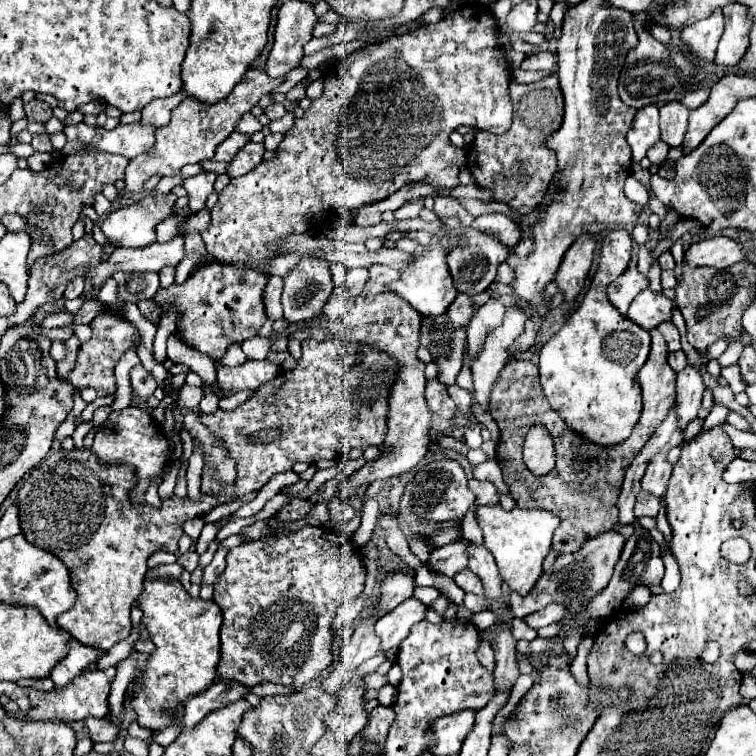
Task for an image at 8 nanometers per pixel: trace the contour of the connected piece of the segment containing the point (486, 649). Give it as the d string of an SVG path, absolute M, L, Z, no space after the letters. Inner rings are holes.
M482 640L480 646L478 646L478 660L486 668L494 668L494 650L492 650L492 646L486 640Z

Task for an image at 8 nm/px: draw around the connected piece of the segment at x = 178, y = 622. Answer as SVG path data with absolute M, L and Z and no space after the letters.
M146 578L144 594L138 596L138 606L142 610L142 624L154 642L154 652L148 656L142 674L134 680L130 692L130 704L138 714L138 724L148 730L164 730L170 722L178 722L180 710L188 698L208 690L216 680L216 666L220 658L220 624L222 612L214 600L192 598L182 588L178 580L162 580L162 578Z

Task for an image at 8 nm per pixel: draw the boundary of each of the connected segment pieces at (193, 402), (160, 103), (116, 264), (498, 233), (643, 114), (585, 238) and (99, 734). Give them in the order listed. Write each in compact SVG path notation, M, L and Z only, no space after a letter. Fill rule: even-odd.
M184 384L180 388L180 394L178 394L178 404L180 404L182 410L196 410L202 398L204 398L204 390L202 388Z
M180 90L174 96L166 96L166 98L156 98L154 102L150 102L144 110L142 110L142 124L152 124L156 128L168 124L170 120L170 112L172 108L176 108L182 100L186 98L186 92Z
M174 236L168 242L154 242L142 250L134 248L116 248L106 260L102 260L88 278L94 280L98 288L114 272L160 272L164 266L178 266L184 258L184 236Z
M484 214L484 216L478 216L472 222L472 228L480 230L480 232L486 232L486 234L494 234L508 248L512 248L520 240L520 230L518 230L516 222L510 220L506 214Z
M648 104L636 112L632 128L628 132L628 144L632 146L632 162L640 162L646 150L660 140L658 128L658 106Z
M582 234L582 238L578 238L570 250L566 252L562 266L558 270L558 278L556 284L560 286L560 290L566 296L566 302L574 300L580 290L584 288L584 282L588 278L588 272L592 268L592 258L594 258L594 248L596 248L596 236L590 234Z
M86 718L86 726L90 730L90 738L94 742L114 742L118 738L118 724L106 718Z

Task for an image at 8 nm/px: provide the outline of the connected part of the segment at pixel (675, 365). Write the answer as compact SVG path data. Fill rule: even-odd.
M680 350L680 352L672 352L672 354L668 356L668 364L670 364L670 368L672 368L674 372L680 372L680 370L684 370L684 366L688 364L688 360L686 360L684 352Z

